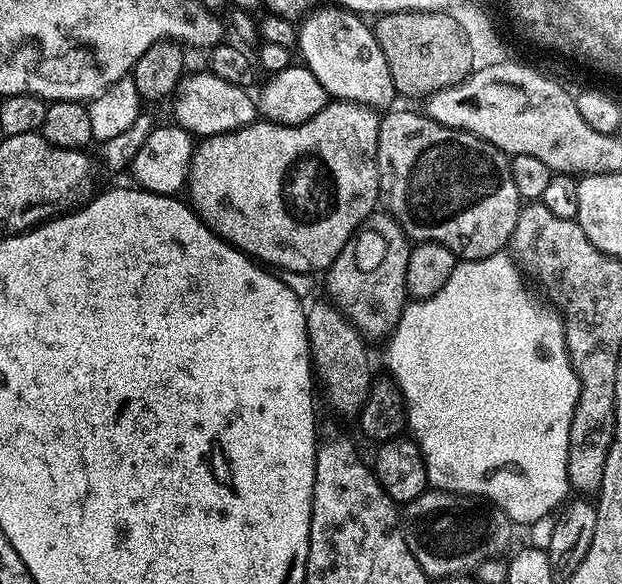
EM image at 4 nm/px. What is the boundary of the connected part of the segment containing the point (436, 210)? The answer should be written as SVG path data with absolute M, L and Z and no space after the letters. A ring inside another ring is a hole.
M392 111L381 115L379 129L380 206L392 215L410 240L438 243L451 249L462 260L486 259L504 252L510 246L523 206L519 189L515 189L515 181L511 179L510 156L466 131L439 125L419 111Z

